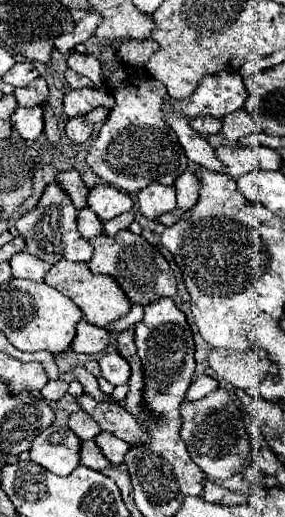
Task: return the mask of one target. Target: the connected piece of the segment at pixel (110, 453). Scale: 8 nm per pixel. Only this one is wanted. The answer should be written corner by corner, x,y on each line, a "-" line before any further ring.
108,431
100,433
94,441
98,443
98,447
102,449
102,453
106,455
106,459
108,459
112,465
120,465
120,463
124,461
124,455
128,453
128,447
130,447
128,443
120,441
116,435
112,435
112,433
108,433

